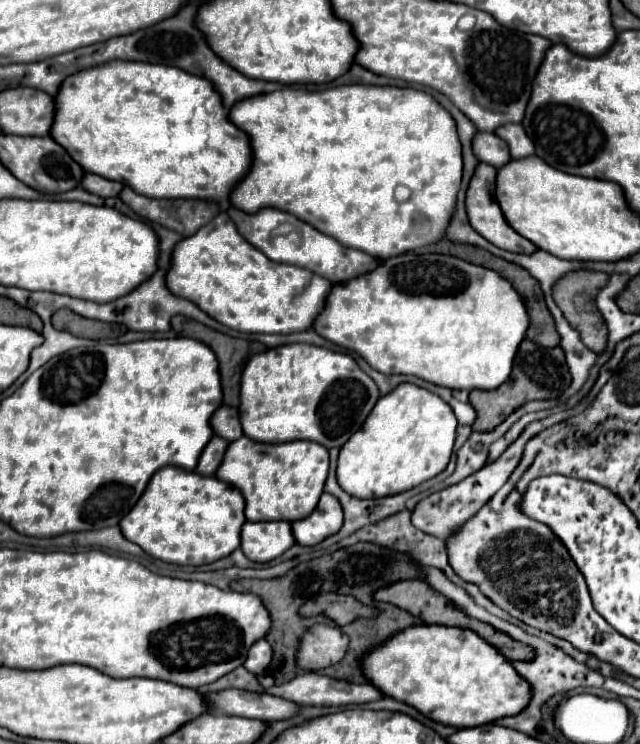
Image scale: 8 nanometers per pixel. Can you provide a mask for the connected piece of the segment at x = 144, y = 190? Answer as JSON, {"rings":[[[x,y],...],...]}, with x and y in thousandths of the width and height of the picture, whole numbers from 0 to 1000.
{"rings":[[[200,81],[166,83],[103,105],[84,134],[91,137],[91,153],[81,185],[97,194],[134,231],[191,245],[216,255],[216,261],[234,266],[328,269],[344,274],[347,282],[356,282],[359,258],[391,228],[391,183],[359,161],[334,113],[275,89]]]}

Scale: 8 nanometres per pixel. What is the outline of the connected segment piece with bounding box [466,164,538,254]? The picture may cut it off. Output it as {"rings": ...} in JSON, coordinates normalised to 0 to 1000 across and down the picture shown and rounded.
{"rings":[[[747,220],[738,242],[734,242],[734,253],[728,258],[728,285],[731,285],[731,296],[734,296],[734,304],[741,304],[741,309],[756,317],[763,325],[769,325],[772,331],[784,333],[784,336],[797,336],[797,339],[806,339],[806,341],[834,341],[841,339],[841,333],[822,323],[819,317],[806,315],[803,306],[794,304],[775,266],[772,266],[772,255],[775,255],[775,234],[778,228],[772,228],[772,223],[759,223],[759,220]]]}

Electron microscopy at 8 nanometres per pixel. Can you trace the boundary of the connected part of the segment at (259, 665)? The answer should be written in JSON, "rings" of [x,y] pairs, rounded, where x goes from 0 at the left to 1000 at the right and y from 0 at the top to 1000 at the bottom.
{"rings":[[[406,860],[391,871],[388,884],[381,890],[381,898],[397,906],[409,906],[419,898],[422,887],[425,887],[425,868],[416,860]]]}

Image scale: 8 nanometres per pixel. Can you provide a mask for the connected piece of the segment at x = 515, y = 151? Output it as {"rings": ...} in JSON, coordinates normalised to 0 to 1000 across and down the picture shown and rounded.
{"rings":[[[794,167],[794,169],[781,169],[775,175],[775,180],[797,196],[797,207],[803,215],[813,212],[825,212],[828,207],[834,207],[834,194],[828,191],[825,180],[819,177],[819,172],[813,167]]]}

